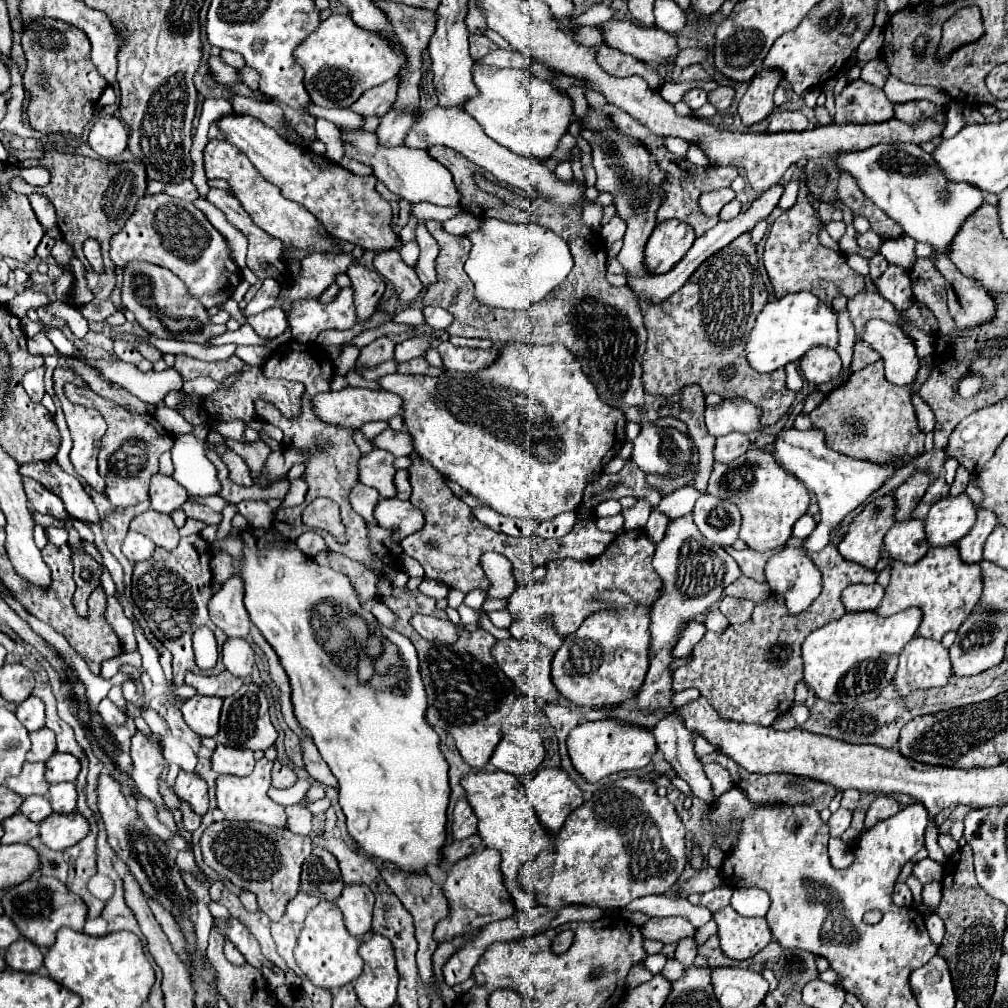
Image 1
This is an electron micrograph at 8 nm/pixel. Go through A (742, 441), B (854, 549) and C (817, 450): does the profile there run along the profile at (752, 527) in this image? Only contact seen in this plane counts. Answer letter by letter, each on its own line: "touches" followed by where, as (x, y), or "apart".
A: touches (735, 459)
B: apart
C: touches (789, 471)

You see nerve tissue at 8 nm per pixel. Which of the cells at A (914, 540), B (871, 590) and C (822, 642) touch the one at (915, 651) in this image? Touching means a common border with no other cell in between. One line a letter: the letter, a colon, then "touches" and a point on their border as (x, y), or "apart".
A: apart
B: apart
C: touches (898, 658)

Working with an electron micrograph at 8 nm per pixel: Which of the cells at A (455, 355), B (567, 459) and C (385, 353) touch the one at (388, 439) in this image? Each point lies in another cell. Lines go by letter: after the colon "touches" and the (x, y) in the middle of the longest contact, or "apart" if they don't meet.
A: apart
B: touches (411, 438)
C: apart

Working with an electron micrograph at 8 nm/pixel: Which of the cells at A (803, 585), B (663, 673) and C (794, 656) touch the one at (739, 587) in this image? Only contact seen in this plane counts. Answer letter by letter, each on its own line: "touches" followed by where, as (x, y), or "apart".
A: touches (769, 586)
B: touches (730, 583)
C: touches (764, 598)

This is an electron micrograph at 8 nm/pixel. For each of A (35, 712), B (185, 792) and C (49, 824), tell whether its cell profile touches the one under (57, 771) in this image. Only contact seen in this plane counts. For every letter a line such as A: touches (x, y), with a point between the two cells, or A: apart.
A: apart
B: apart
C: apart

